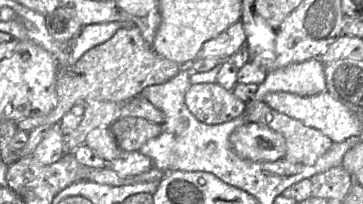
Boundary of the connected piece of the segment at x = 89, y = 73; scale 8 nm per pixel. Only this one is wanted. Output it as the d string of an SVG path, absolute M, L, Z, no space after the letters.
M137 26L120 28L108 41L97 45L83 54L75 63L58 63L56 78L57 105L49 113L17 121L17 130L29 133L42 125L58 125L63 116L76 102L108 101L124 103L153 85L166 83L180 70L206 72L227 58L195 58L191 63L179 65L157 54L148 44Z

